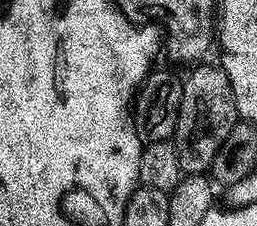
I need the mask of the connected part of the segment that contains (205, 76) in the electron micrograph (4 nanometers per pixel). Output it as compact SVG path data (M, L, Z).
M200 64L183 79L181 106L178 108L176 126L170 139L178 152L178 164L185 175L207 175L212 169L218 148L226 144L226 136L236 126L238 115L234 104L234 92L230 88L227 72L219 65Z

